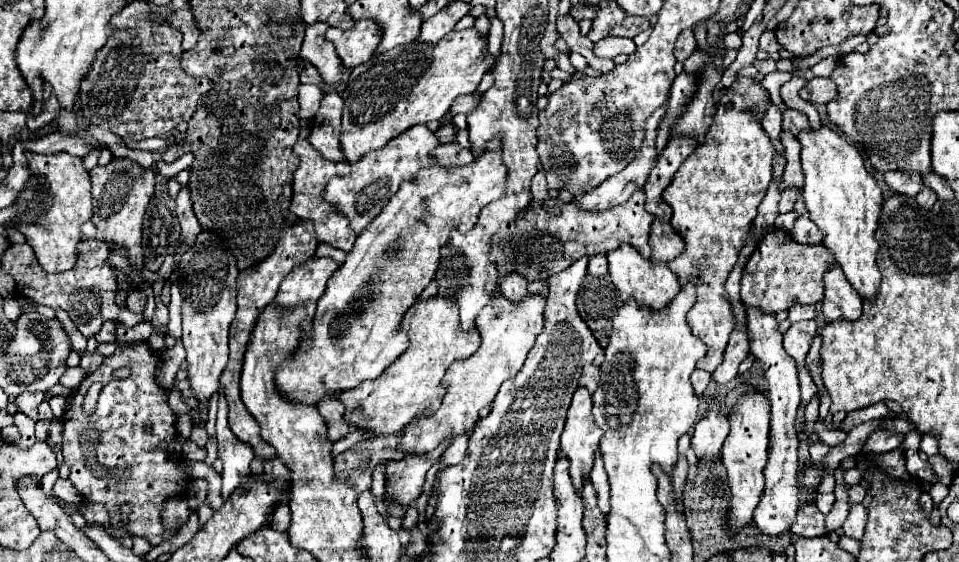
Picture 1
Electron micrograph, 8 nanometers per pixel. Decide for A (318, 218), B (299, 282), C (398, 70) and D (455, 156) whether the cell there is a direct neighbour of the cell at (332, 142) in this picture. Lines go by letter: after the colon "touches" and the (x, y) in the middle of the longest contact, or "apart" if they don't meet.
A: touches (319, 152)
B: apart
C: touches (340, 128)
D: apart

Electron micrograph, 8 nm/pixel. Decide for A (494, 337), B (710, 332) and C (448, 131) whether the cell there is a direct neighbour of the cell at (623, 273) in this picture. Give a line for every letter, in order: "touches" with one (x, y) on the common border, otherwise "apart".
A: apart
B: touches (675, 274)
C: apart

